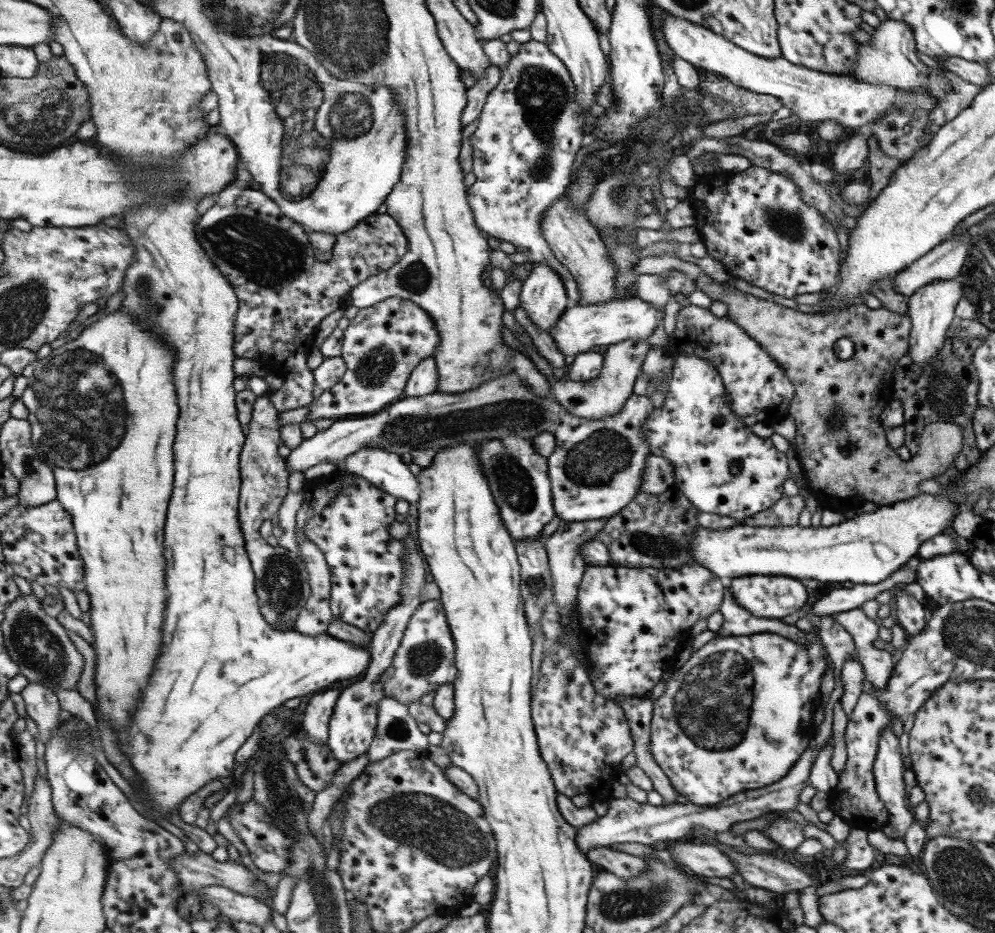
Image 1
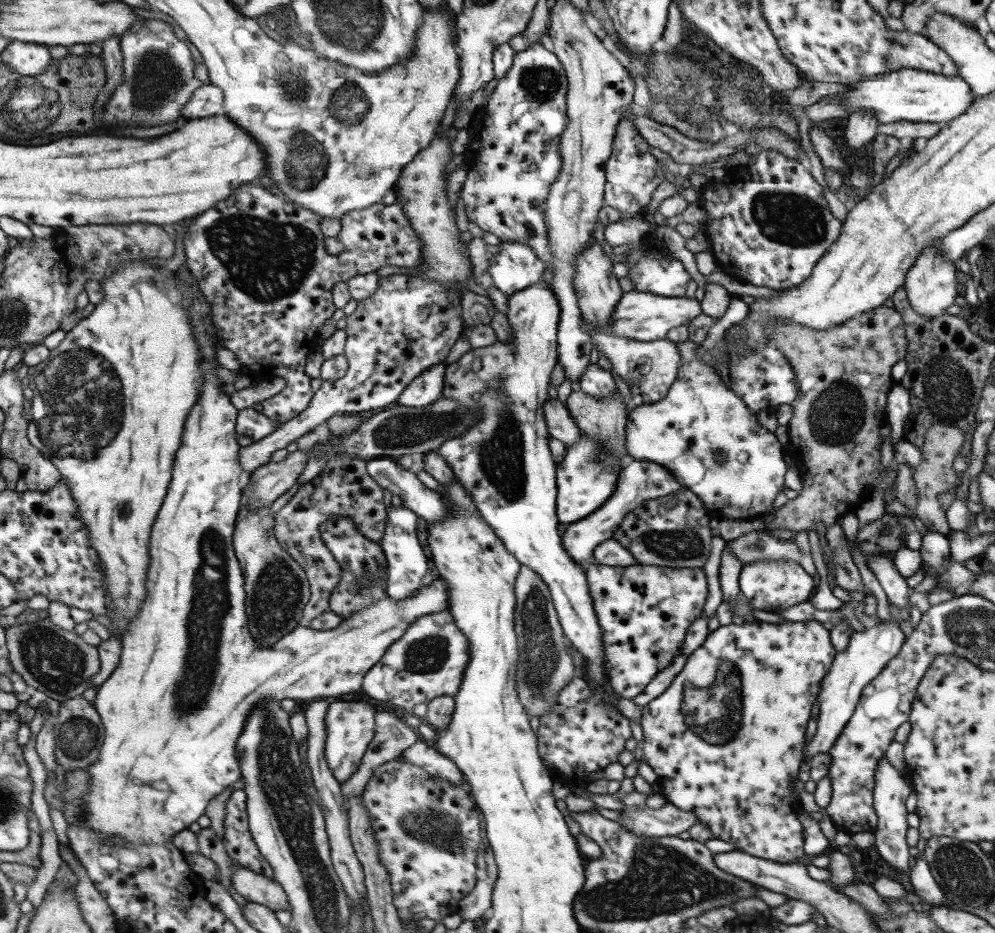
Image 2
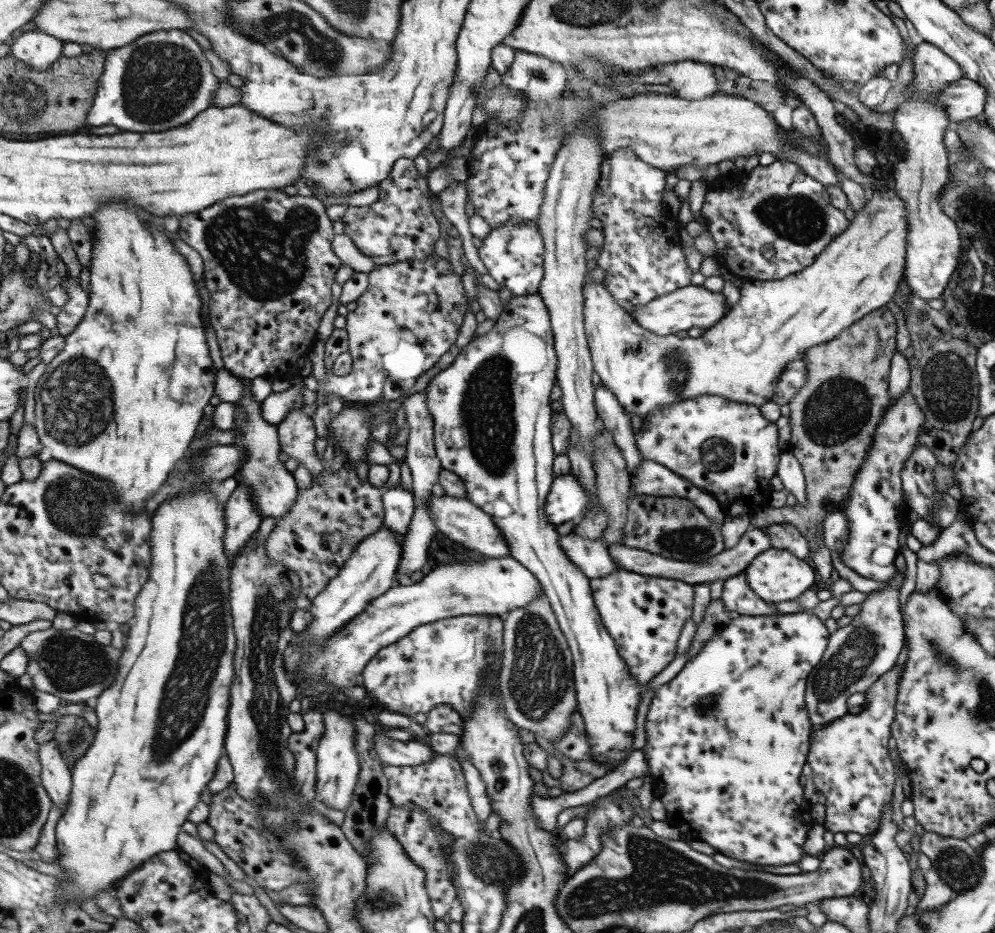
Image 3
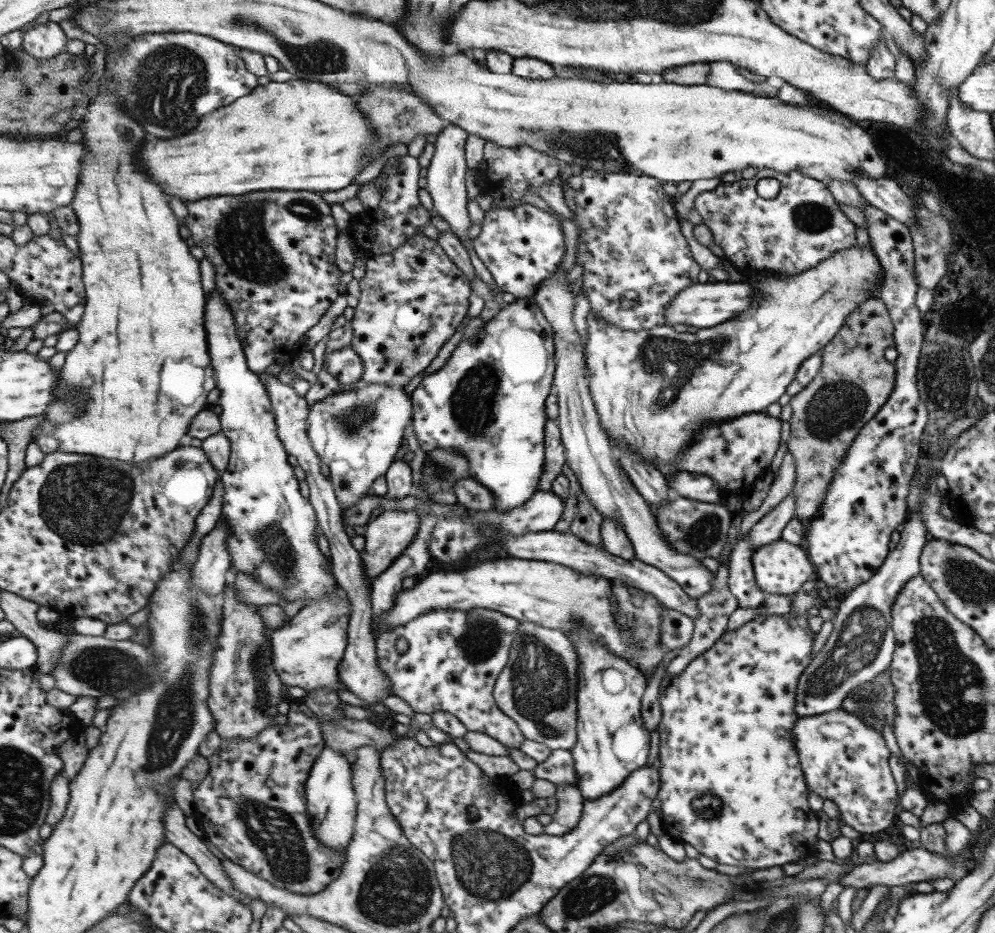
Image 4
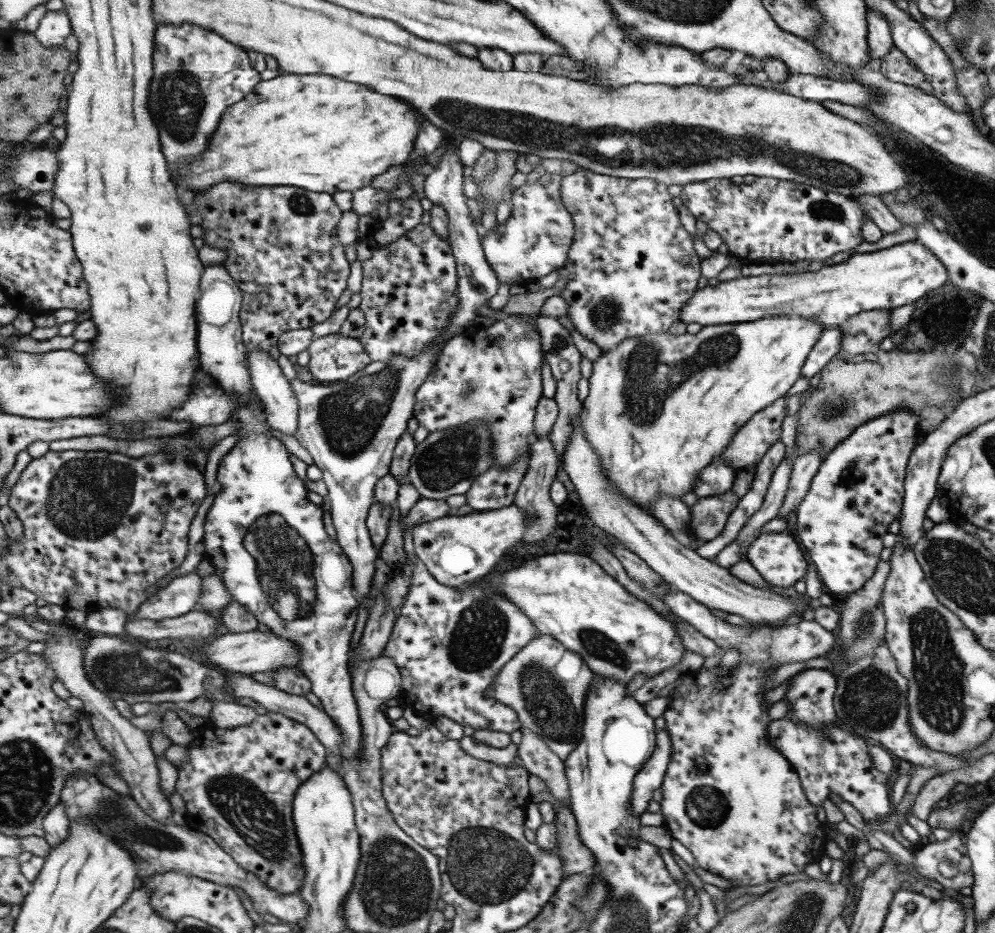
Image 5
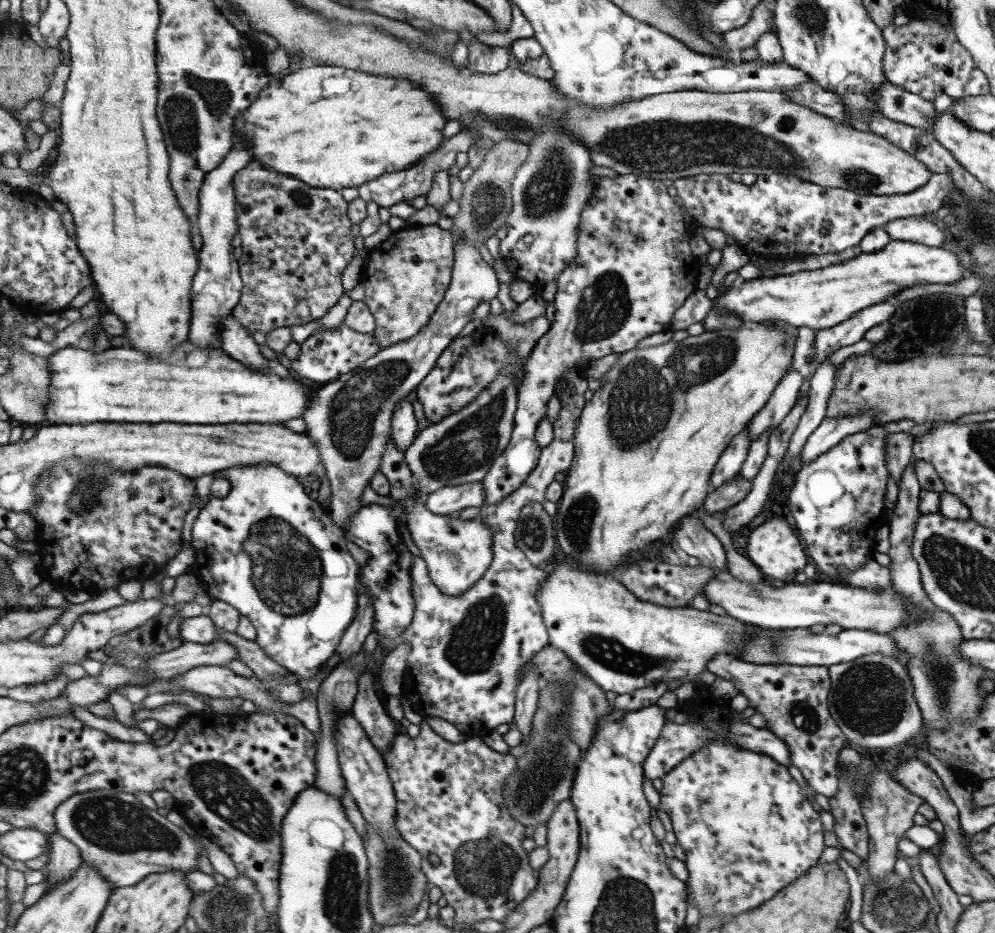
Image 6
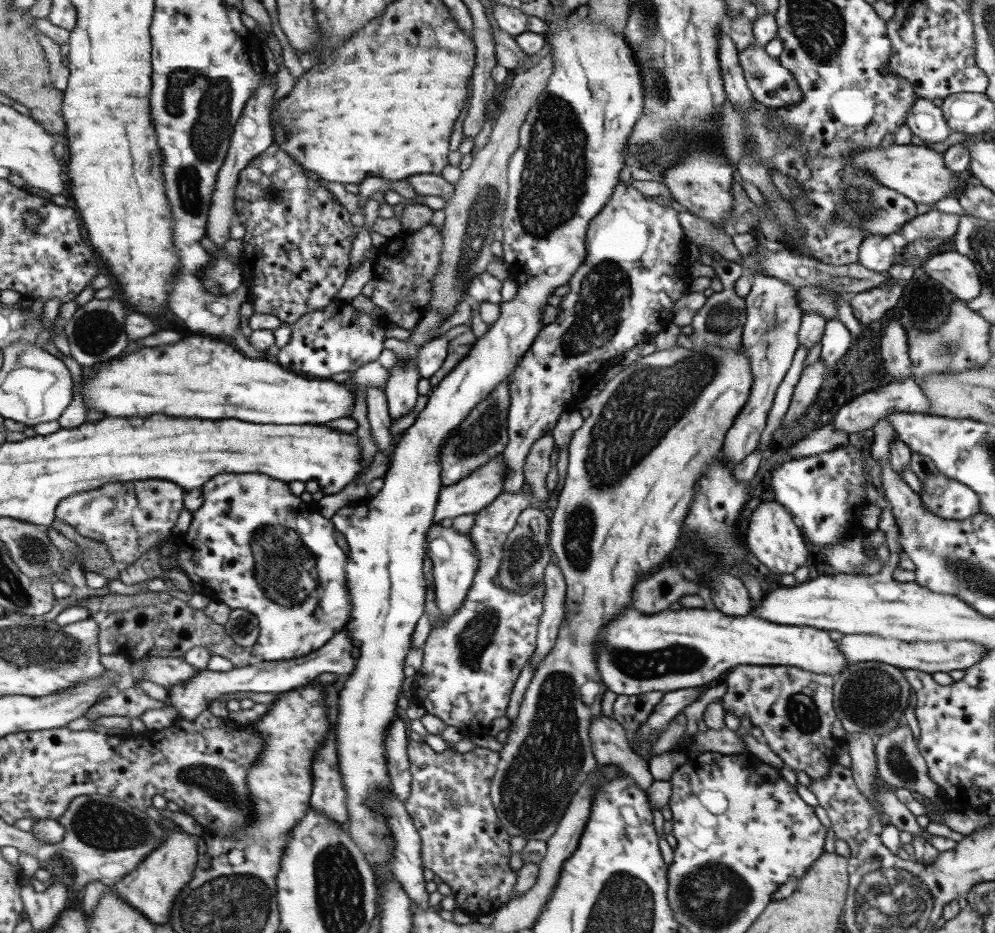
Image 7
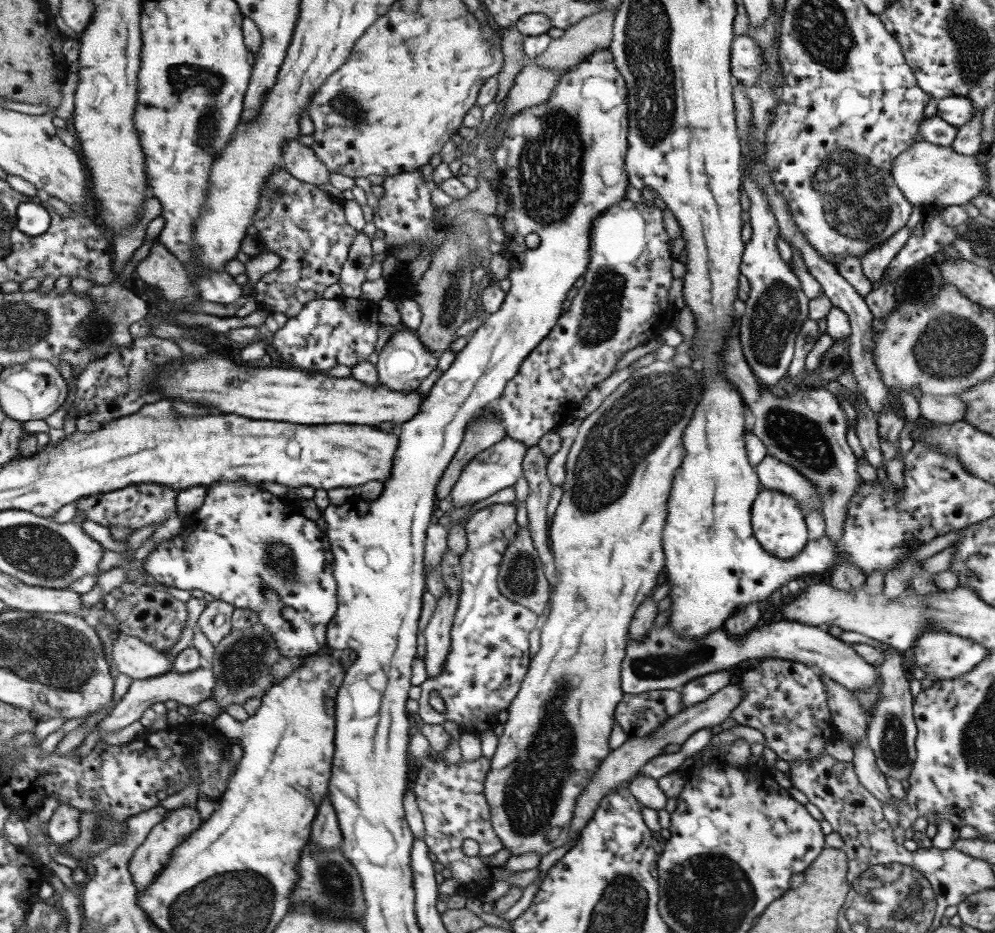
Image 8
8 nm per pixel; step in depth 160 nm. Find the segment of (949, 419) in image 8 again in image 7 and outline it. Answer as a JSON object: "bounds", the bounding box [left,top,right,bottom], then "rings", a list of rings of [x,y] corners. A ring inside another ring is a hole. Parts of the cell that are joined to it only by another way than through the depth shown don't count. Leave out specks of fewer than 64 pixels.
{"bounds":[832,377,930,432],"rings":[[[911,377],[905,379],[901,383],[888,383],[881,387],[876,387],[868,390],[865,393],[855,396],[847,403],[842,405],[838,411],[833,415],[832,421],[834,429],[846,432],[861,432],[872,428],[872,426],[881,419],[885,418],[887,413],[891,411],[903,411],[903,412],[926,412],[930,404],[926,399],[926,396],[922,393],[918,384],[914,383]]]}

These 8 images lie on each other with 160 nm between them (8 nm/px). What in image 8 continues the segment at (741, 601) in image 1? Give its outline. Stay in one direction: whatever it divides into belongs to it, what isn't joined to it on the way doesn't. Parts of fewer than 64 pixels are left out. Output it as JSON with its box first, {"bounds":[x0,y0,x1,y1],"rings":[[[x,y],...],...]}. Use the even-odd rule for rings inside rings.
{"bounds":[750,488,808,559],"rings":[[[762,488],[762,490],[758,491],[755,500],[751,503],[750,514],[750,525],[753,536],[757,539],[761,548],[764,548],[765,551],[774,557],[790,559],[797,555],[808,541],[804,514],[799,510],[798,502],[788,494]]]}

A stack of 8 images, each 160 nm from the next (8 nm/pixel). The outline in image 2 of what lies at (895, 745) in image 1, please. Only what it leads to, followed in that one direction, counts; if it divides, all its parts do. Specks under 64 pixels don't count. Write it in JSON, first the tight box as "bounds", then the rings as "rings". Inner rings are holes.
{"bounds":[871,754,912,874],"rings":[[[885,754],[879,759],[877,768],[873,772],[874,786],[871,794],[872,807],[877,817],[876,829],[873,832],[874,851],[877,851],[881,860],[891,866],[895,872],[905,874],[908,871],[908,844],[905,840],[906,830],[909,828],[905,821],[907,811],[905,800],[911,794],[912,789],[896,769],[893,769],[886,761]]]}

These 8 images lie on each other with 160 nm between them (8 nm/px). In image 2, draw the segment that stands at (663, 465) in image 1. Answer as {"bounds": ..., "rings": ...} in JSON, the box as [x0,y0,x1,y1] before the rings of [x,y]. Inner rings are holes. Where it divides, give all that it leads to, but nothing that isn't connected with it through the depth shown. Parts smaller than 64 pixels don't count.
{"bounds":[561,459,681,569],"rings":[[[629,459],[618,470],[618,480],[614,491],[603,502],[601,508],[591,512],[591,515],[585,516],[582,520],[569,523],[561,535],[563,548],[567,551],[568,556],[573,559],[573,562],[576,562],[576,565],[581,565],[585,569],[585,566],[591,561],[591,553],[595,546],[612,536],[627,513],[645,500],[671,494],[679,488],[681,486],[677,480],[666,468],[663,468],[662,464]]]}

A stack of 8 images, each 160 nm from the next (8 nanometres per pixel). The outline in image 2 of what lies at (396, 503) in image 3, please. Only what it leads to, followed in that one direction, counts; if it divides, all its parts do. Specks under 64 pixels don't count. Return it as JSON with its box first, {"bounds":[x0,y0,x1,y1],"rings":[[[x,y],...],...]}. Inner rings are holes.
{"bounds":[379,504,430,601],"rings":[[[404,504],[388,506],[387,526],[384,537],[379,541],[388,560],[388,594],[396,601],[402,601],[416,595],[423,586],[423,576],[429,570],[430,560],[417,536],[418,515]]]}

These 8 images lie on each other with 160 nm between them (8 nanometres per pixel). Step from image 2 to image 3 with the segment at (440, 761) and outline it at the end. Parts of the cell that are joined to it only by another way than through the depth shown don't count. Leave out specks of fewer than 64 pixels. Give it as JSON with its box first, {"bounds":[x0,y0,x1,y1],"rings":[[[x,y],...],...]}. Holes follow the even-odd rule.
{"bounds":[375,731,436,767],"rings":[[[381,731],[375,735],[375,745],[384,764],[400,767],[429,764],[436,754],[423,738],[412,741],[393,740],[381,734]]]}

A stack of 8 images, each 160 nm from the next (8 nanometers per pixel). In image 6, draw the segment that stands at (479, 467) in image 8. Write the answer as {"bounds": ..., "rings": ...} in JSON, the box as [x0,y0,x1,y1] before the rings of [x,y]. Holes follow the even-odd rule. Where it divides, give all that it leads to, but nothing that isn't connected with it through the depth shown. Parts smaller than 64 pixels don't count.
{"bounds":[426,481,484,517],"rings":[[[481,481],[461,483],[432,492],[426,497],[427,509],[431,512],[449,517],[453,512],[465,508],[477,508],[484,504],[484,492]]]}

